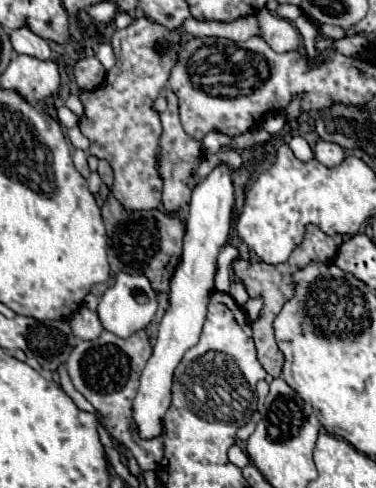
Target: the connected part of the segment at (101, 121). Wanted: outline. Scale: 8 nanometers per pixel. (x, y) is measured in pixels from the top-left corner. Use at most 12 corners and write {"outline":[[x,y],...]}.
{"outline":[[144,16],[100,88],[80,90],[88,154],[126,210],[156,210],[152,104],[184,40]]}

